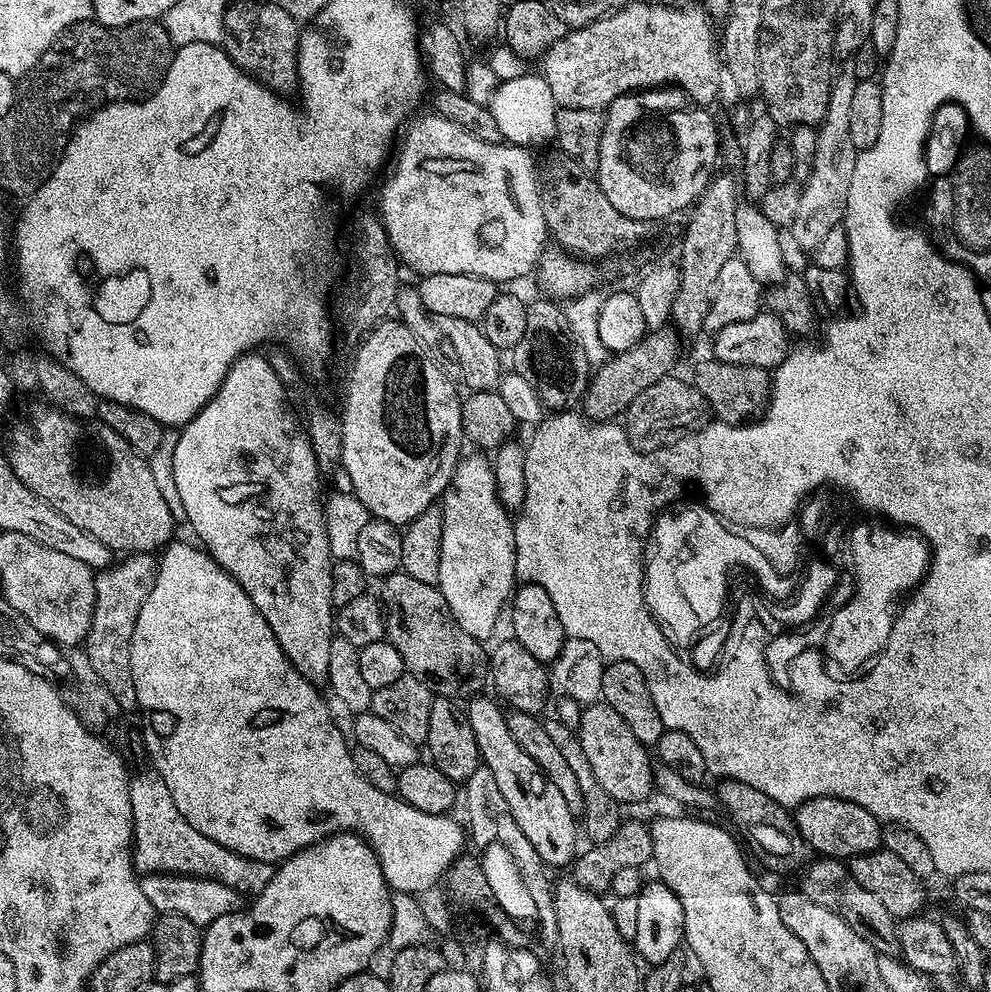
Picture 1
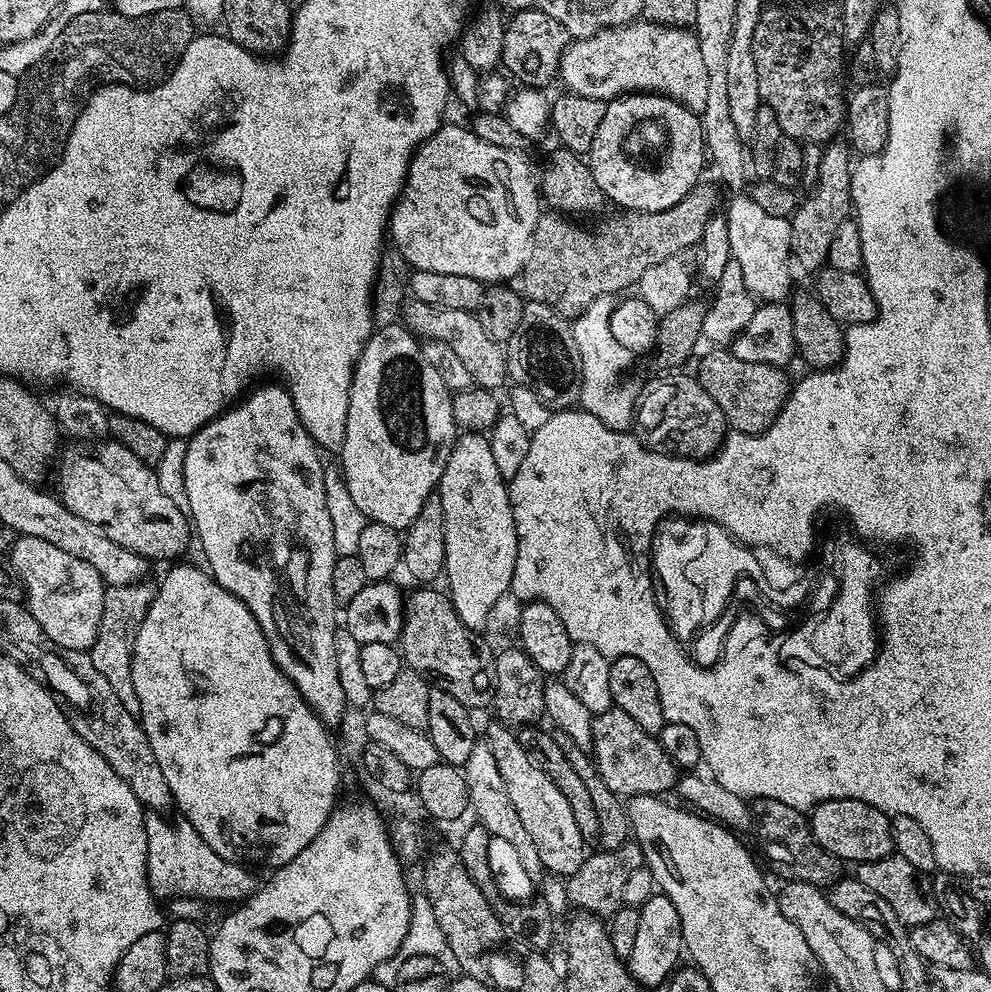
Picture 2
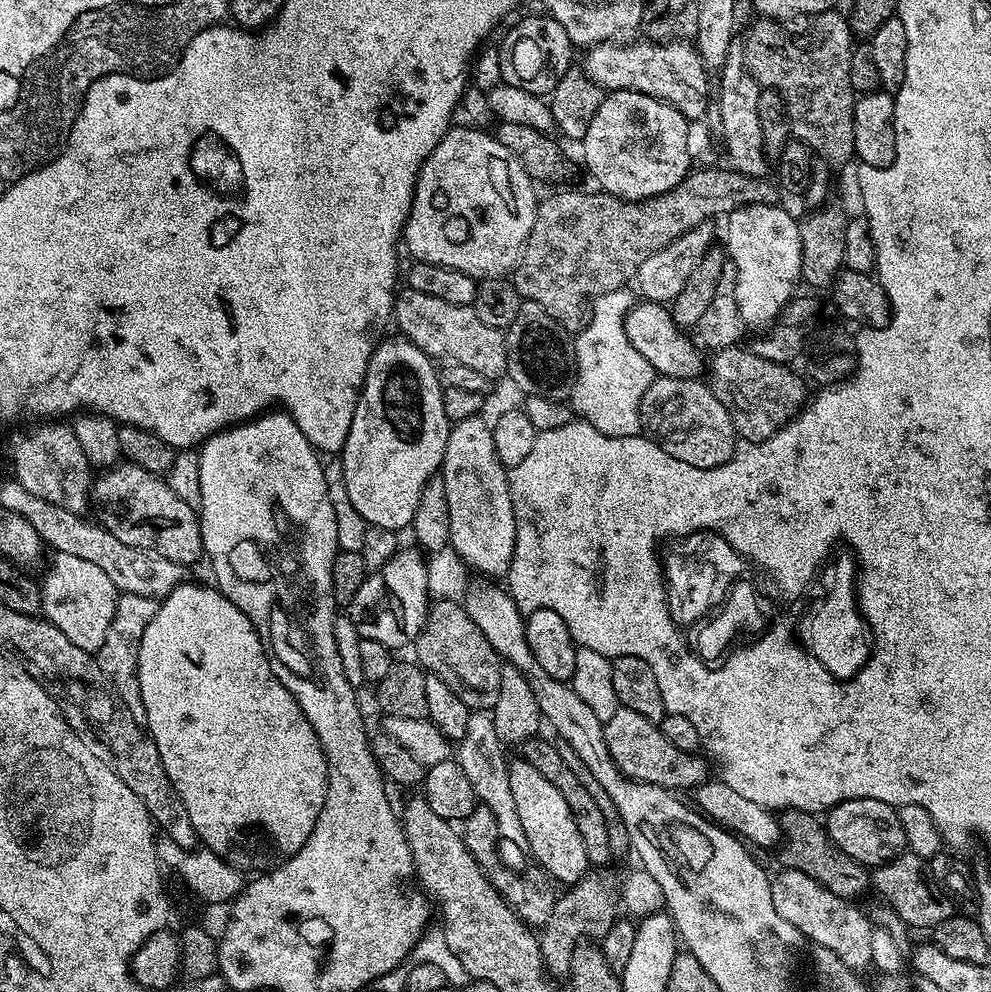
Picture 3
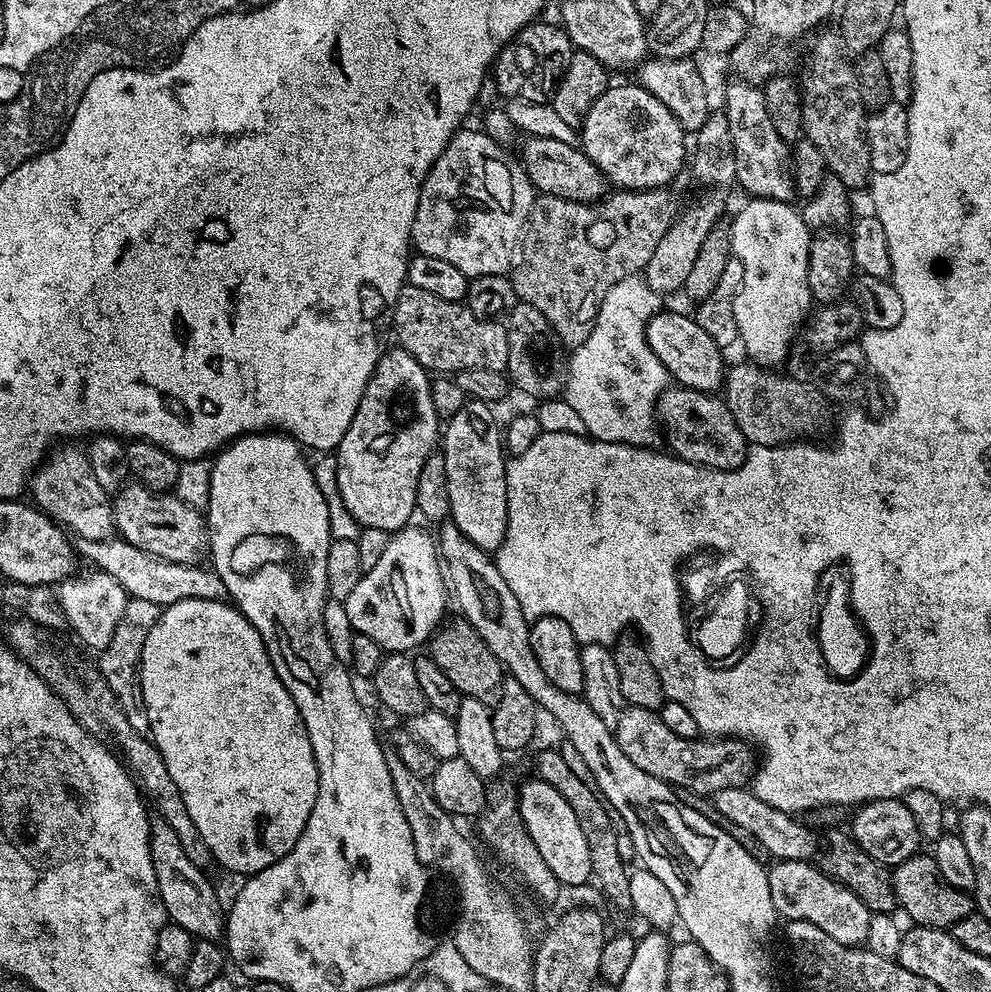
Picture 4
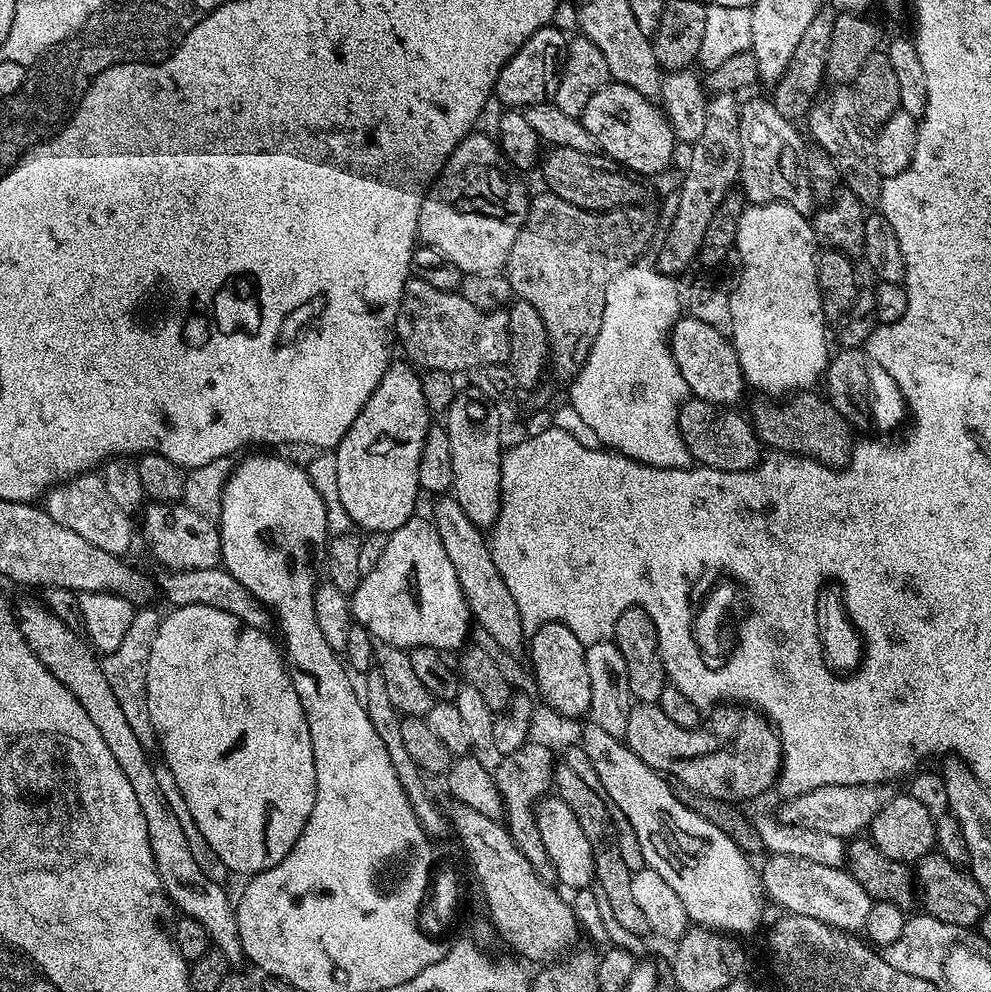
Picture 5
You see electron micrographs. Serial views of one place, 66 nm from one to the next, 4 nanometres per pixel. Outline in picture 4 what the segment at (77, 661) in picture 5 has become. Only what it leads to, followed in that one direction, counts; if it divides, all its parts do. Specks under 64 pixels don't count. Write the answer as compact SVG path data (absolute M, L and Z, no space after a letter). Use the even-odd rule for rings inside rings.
M159 818L151 821L150 858L154 862L154 878L158 878L158 894L164 903L167 919L182 926L193 938L219 941L225 935L226 916L220 912L216 888L207 880L205 869L194 866L182 850L182 842L172 827Z

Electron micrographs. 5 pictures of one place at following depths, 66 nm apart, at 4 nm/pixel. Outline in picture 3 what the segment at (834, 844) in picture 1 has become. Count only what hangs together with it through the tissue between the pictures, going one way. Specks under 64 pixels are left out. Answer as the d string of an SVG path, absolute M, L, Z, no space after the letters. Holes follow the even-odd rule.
M854 798L835 804L826 813L826 827L829 838L839 848L872 870L898 858L908 847L899 811L891 804L878 802L878 798Z

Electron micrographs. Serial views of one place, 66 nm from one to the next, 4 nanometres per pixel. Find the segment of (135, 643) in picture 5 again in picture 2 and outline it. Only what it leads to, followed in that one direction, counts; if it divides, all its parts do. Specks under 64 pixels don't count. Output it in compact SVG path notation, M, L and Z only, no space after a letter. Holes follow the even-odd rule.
M148 582L138 584L113 584L107 589L102 606L102 622L98 626L98 638L94 638L94 646L90 655L98 674L110 682L114 694L122 701L122 706L130 710L135 717L140 715L138 694L134 694L134 674L132 673L132 647L136 641L136 631L140 628L142 618L146 618L146 610L150 610L152 600L156 597L156 588Z

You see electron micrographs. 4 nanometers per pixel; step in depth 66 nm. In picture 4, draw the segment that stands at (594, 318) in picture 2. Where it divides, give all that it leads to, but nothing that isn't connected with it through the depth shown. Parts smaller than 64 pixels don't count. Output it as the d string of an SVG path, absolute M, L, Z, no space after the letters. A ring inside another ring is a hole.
M639 275L627 276L614 284L600 304L596 315L596 325L586 338L571 353L568 360L568 380L564 383L563 399L574 406L578 418L582 418L584 431L591 439L615 444L632 444L636 448L655 445L658 440L658 424L654 419L660 395L669 387L670 377L666 366L650 350L648 339L644 336L644 326L648 319L661 311L661 293L655 292Z

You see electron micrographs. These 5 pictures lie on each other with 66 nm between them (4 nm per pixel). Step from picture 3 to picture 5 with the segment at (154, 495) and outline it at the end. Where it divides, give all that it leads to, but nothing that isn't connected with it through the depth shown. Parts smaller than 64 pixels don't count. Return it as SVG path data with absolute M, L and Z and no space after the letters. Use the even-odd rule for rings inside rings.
M149 503L144 512L144 540L152 556L168 570L210 570L221 563L220 529L211 516L190 510L187 504Z

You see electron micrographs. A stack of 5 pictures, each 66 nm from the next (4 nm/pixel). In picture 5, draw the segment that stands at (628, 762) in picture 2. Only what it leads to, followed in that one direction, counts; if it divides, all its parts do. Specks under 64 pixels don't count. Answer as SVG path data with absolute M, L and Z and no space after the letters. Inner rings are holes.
M636 702L630 710L630 722L626 724L626 734L622 739L631 752L646 762L646 766L672 780L686 782L690 790L698 790L698 794L706 794L715 800L752 800L762 795L771 784L773 787L780 779L782 753L780 738L774 731L772 721L751 706L720 706L709 716L712 717L709 720L707 717L699 728L683 728L670 722L670 718L662 714L659 704Z

